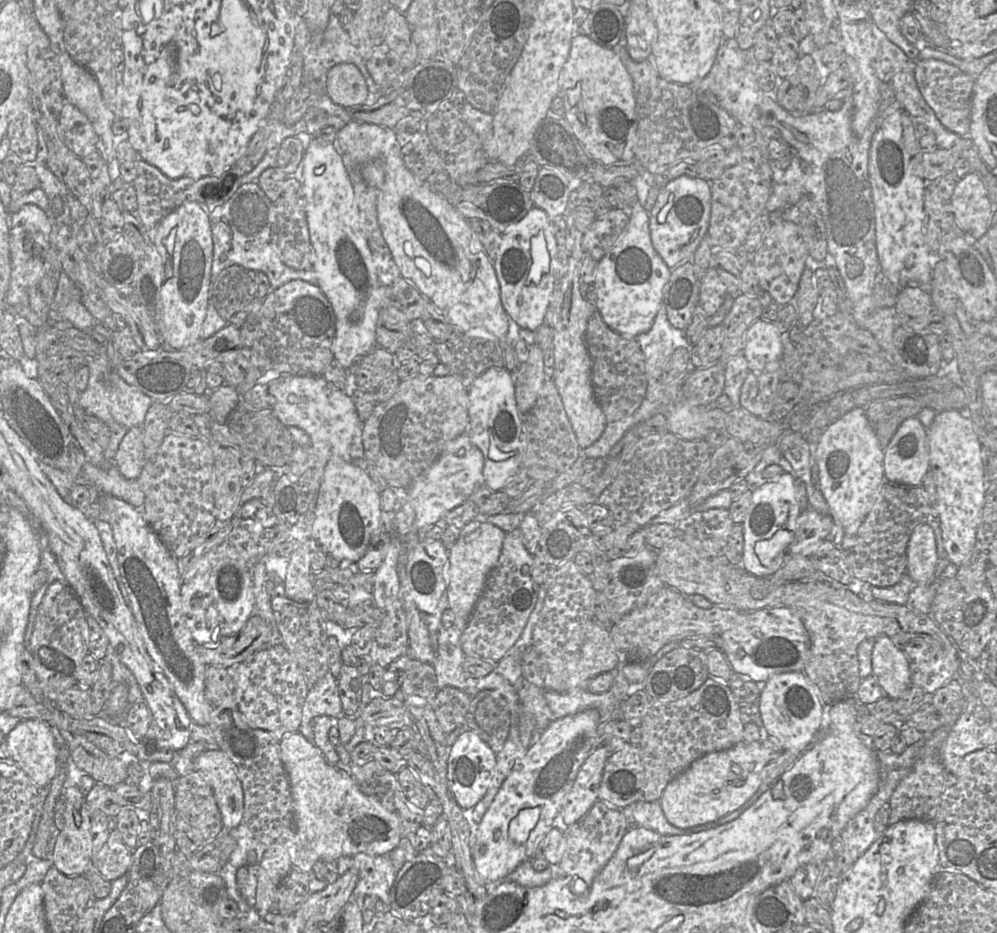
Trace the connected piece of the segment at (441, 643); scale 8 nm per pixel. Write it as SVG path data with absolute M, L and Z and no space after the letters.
M445 591L435 612L423 614L423 620L432 640L434 650L432 666L435 670L438 689L451 686L464 691L467 677L463 670L463 661L466 657L461 646L463 631L444 626L442 615L448 605L448 595Z

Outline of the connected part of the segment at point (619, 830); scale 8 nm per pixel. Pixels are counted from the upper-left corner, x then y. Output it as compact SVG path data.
M598 800L586 815L563 832L565 838L563 856L558 864L547 867L552 873L552 878L579 878L572 885L572 891L577 895L585 895L595 877L616 852L627 830L623 810Z

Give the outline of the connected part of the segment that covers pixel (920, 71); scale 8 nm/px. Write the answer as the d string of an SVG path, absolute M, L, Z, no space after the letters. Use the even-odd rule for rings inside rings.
M936 59L916 60L914 78L923 99L941 124L961 137L968 136L971 99L976 78L949 63Z

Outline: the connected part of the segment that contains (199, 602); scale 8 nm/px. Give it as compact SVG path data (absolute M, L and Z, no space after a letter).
M223 542L204 553L193 553L181 579L184 623L196 647L228 650L255 610L250 565Z

